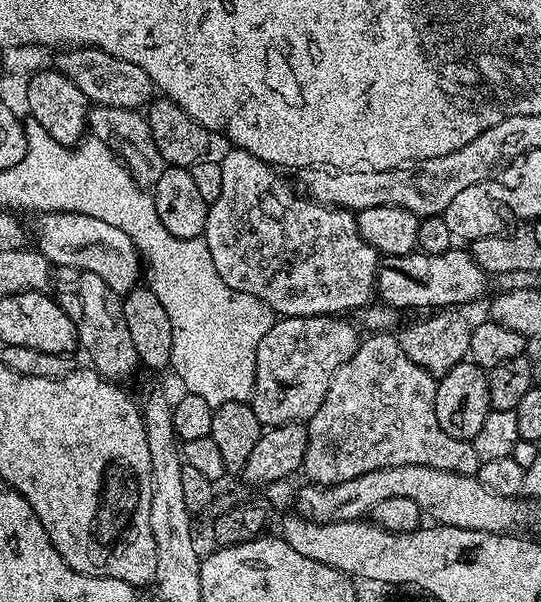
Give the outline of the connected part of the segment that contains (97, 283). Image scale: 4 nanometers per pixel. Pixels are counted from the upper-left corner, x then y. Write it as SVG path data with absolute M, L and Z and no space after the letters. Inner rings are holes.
M66 265L60 266L52 274L51 289L59 307L63 307L63 311L67 311L71 323L75 323L77 343L82 350L85 348L85 353L89 356L88 364L96 369L105 380L125 383L125 380L136 369L139 369L139 362L135 351L135 342L131 339L131 331L127 331L127 319L123 315L123 307L121 306L122 294L117 293L111 287L107 287L107 283L103 283L103 279L99 279L99 275L91 275L91 271L83 271Z

